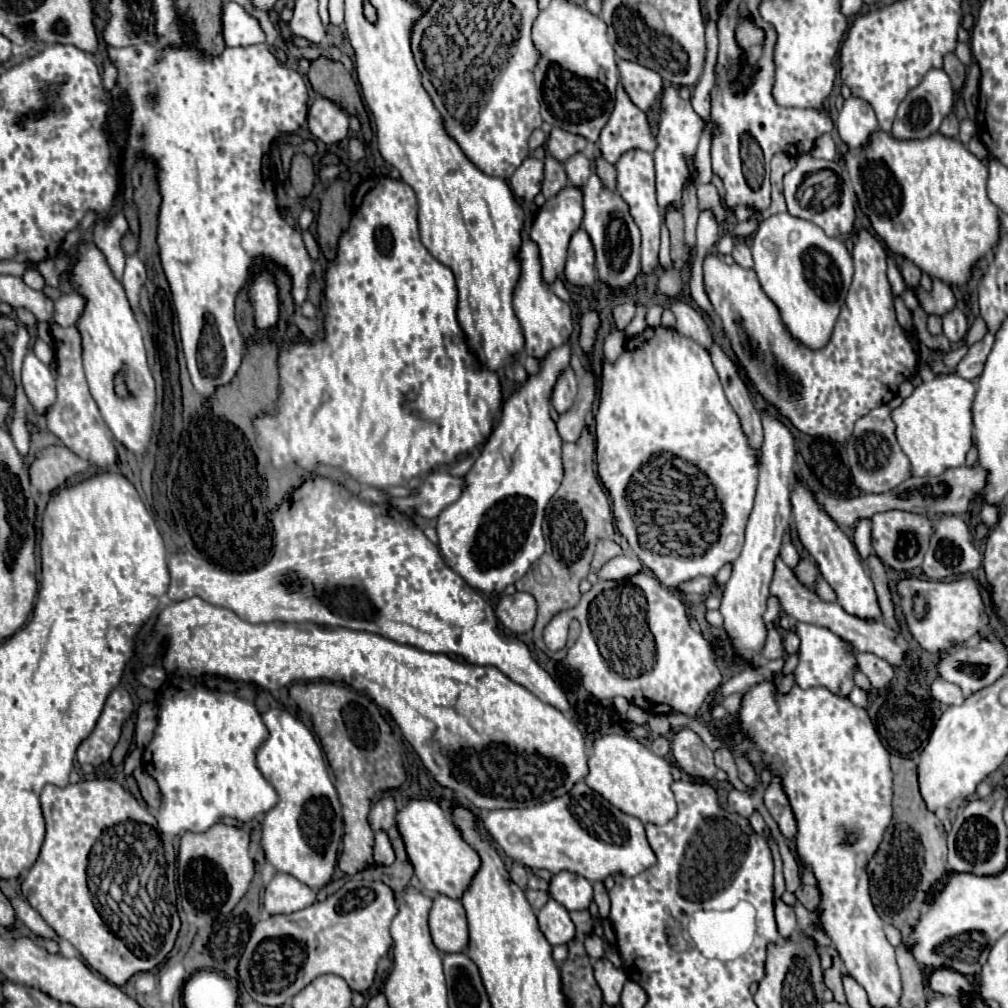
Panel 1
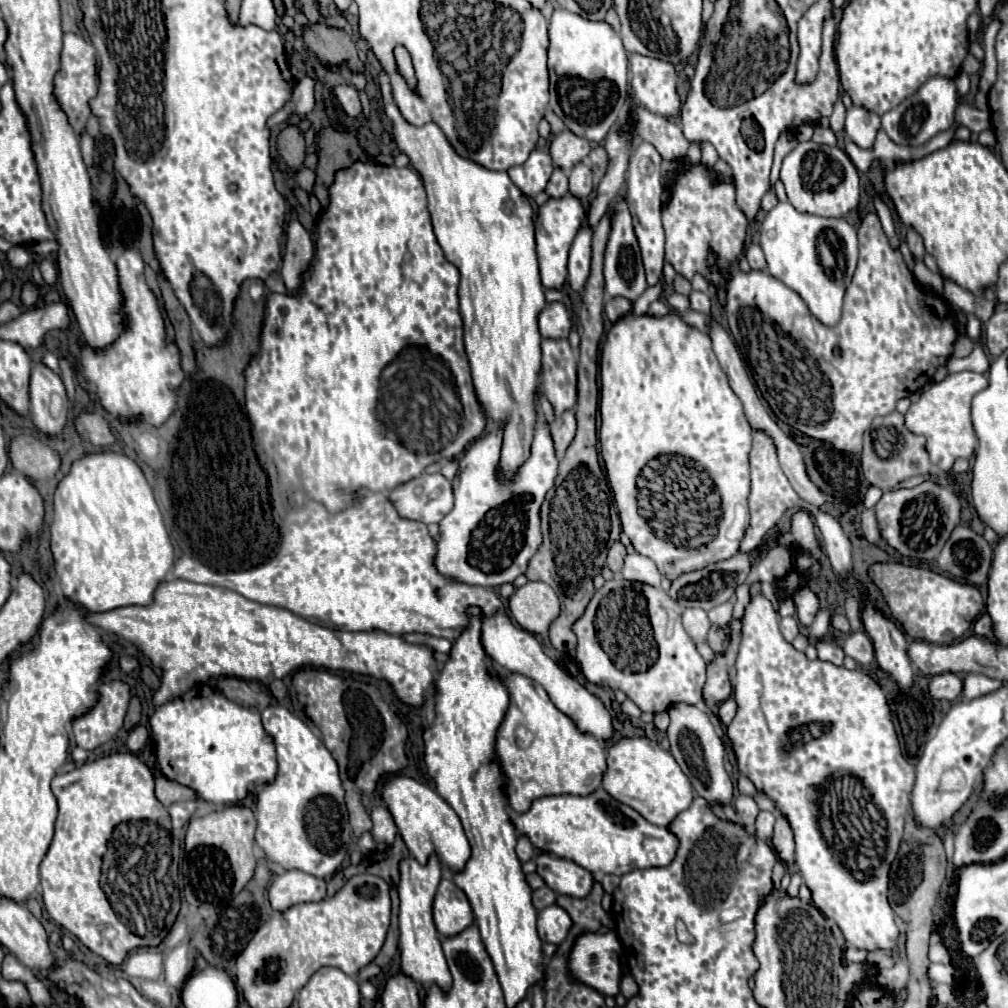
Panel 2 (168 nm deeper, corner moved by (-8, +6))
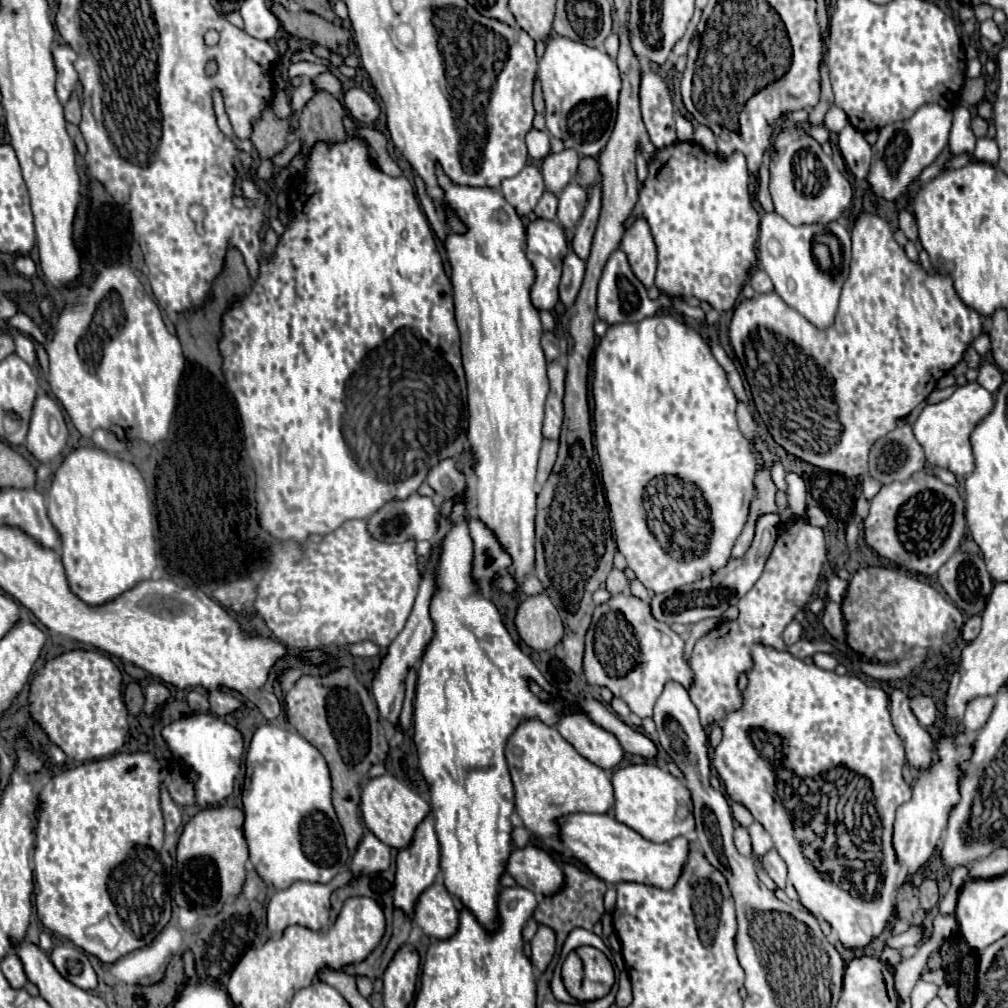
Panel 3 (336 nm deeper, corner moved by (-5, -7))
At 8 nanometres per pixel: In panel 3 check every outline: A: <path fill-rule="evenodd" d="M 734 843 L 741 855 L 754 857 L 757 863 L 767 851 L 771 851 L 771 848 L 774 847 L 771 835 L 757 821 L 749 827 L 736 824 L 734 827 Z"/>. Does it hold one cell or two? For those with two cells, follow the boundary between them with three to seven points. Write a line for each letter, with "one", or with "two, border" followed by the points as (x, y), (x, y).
A: two, border (748, 827), (751, 842), (752, 856)

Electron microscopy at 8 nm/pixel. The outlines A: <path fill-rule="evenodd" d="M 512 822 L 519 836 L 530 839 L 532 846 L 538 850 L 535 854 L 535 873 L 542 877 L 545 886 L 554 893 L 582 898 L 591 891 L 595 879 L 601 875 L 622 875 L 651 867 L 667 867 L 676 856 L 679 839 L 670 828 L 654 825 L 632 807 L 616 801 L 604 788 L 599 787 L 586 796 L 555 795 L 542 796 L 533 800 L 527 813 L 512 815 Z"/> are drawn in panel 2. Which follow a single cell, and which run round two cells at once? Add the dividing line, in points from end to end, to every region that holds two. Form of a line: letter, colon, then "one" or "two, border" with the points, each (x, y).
A: two, border (538, 852), (545, 851), (574, 860), (596, 878)

